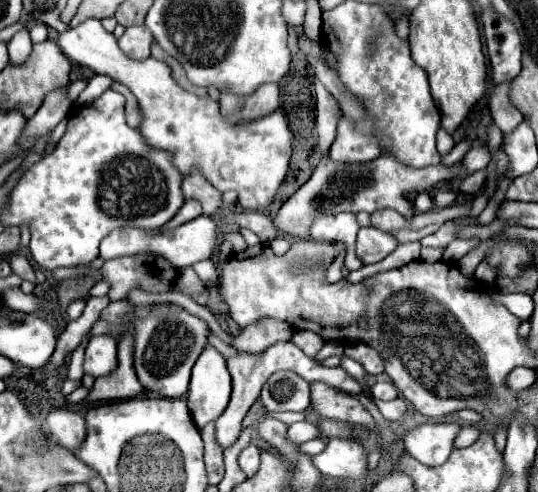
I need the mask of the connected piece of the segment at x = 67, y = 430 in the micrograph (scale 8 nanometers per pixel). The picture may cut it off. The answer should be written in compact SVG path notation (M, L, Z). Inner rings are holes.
M57 408L47 414L47 428L61 448L73 452L79 448L85 436L85 420L73 410Z

